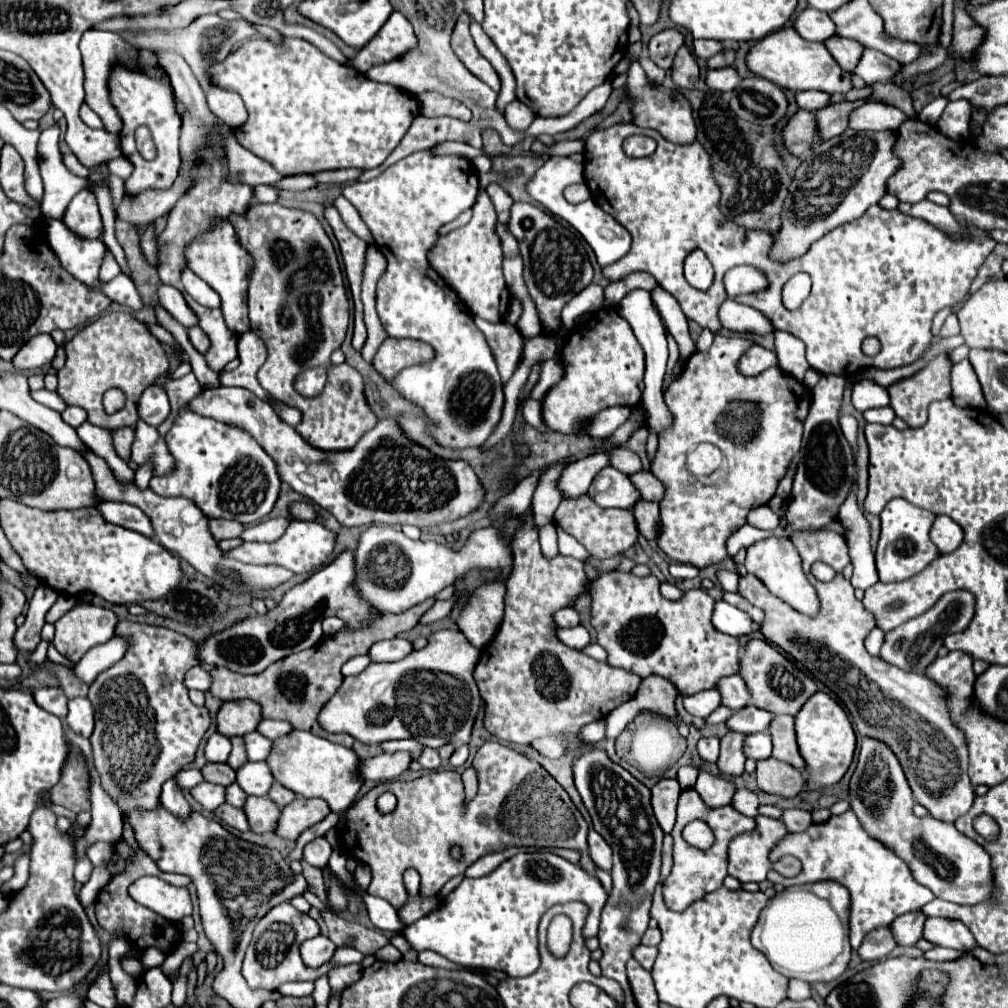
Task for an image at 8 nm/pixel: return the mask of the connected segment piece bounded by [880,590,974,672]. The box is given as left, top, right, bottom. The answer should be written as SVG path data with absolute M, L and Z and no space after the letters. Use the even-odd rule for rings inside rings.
M954 590L944 594L926 614L920 614L898 628L886 632L886 640L880 650L880 658L904 668L904 670L918 670L922 672L932 660L936 658L940 646L944 644L944 634L956 634L968 628L974 616L974 596L968 590Z

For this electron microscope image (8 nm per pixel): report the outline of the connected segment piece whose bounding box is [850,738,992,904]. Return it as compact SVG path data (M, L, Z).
M872 738L862 740L858 766L850 780L850 806L864 830L880 840L888 850L898 852L910 866L918 884L924 884L936 898L956 904L978 904L990 898L992 872L990 856L968 836L960 834L954 824L936 818L918 818L912 810L912 790L906 776L888 746Z

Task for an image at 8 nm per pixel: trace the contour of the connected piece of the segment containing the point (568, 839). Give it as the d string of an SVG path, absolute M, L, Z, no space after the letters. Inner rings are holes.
M486 742L472 762L476 774L478 774L478 794L464 810L464 786L460 780L460 774L456 770L434 770L428 772L416 780L406 782L382 782L376 788L372 788L368 794L364 794L350 810L348 810L348 822L346 828L340 832L340 848L344 854L352 854L358 862L368 864L372 870L372 882L368 886L368 892L372 896L388 900L394 908L400 908L406 902L406 892L402 884L402 874L408 868L414 868L420 878L420 892L424 896L436 896L440 888L454 876L464 874L470 864L474 864L478 858L498 852L510 846L526 846L526 848L570 848L580 852L580 866L588 870L590 874L596 872L594 862L588 856L586 846L586 832L582 830L582 814L572 804L564 788L534 760L528 760L520 756L518 752L498 744L498 742ZM382 792L392 792L398 798L398 806L392 814L378 814L376 810L376 798ZM452 844L462 846L464 858L460 862L452 860L448 850Z

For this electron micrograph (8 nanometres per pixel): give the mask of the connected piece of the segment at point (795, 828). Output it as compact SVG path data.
M784 810L782 822L788 832L802 832L812 824L812 818L808 810Z

